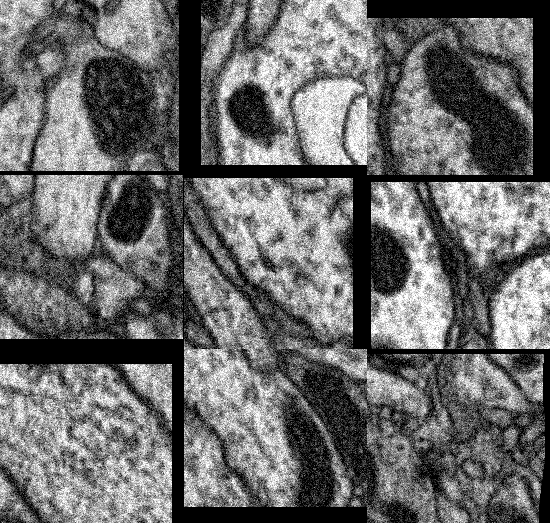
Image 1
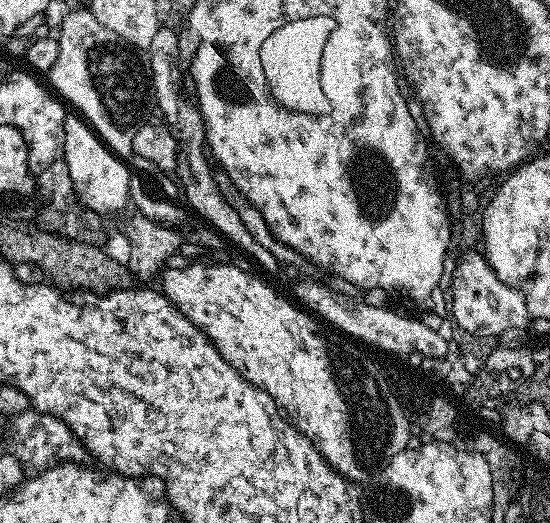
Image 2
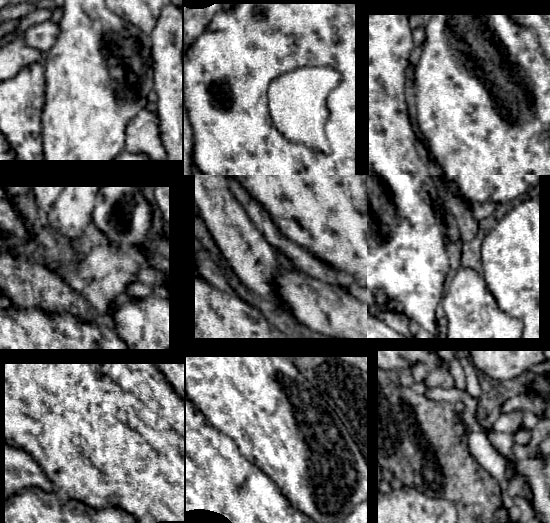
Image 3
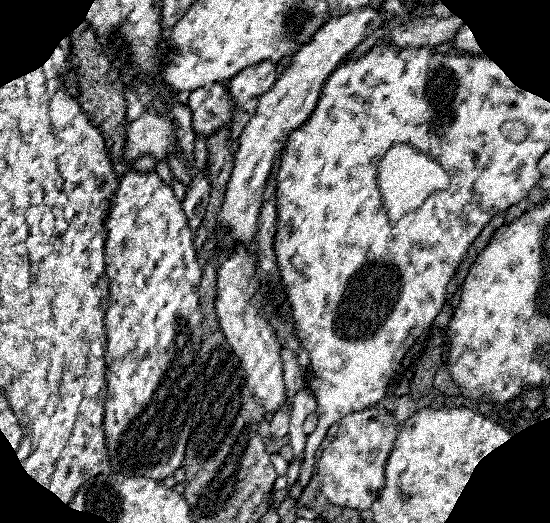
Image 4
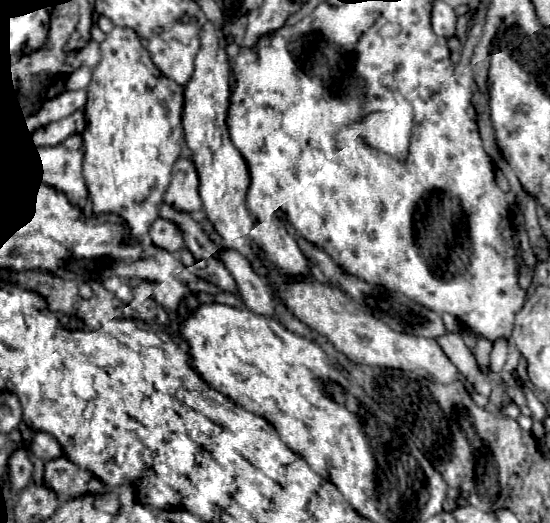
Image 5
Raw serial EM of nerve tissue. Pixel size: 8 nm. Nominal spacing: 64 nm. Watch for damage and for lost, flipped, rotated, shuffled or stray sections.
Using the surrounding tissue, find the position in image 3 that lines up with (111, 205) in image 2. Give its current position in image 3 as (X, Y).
(75, 240)

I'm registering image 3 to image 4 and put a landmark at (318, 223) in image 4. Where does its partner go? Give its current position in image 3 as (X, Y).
(300, 187)

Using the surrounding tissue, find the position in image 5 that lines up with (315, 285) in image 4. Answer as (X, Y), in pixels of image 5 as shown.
(398, 266)

